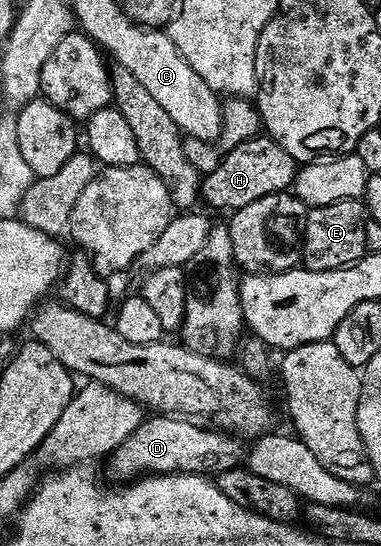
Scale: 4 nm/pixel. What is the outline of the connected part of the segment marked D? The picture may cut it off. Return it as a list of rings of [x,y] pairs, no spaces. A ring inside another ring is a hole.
[[[152,414],[144,418],[141,429],[137,429],[137,433],[133,433],[121,449],[109,456],[105,466],[119,485],[130,485],[152,475],[217,477],[221,473],[229,473],[229,469],[244,466],[245,447],[242,445],[236,436],[218,429],[208,429],[186,417]]]

